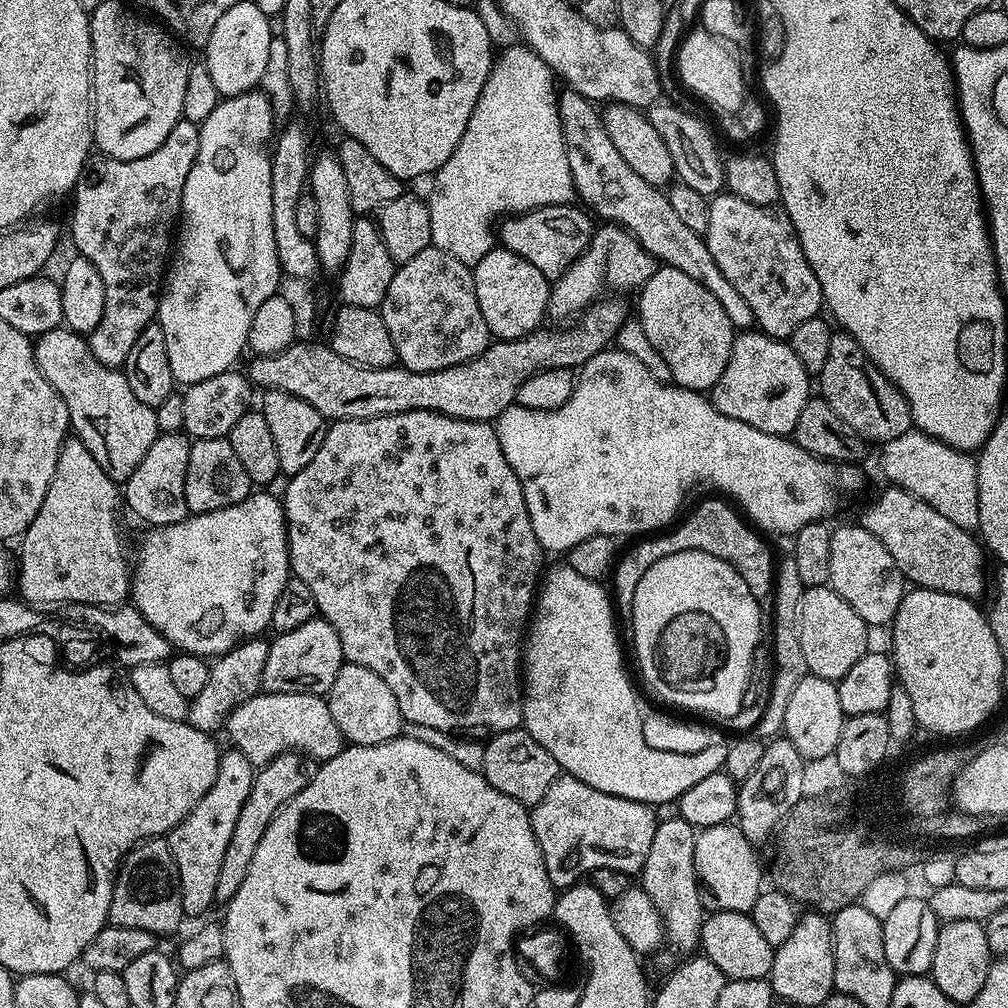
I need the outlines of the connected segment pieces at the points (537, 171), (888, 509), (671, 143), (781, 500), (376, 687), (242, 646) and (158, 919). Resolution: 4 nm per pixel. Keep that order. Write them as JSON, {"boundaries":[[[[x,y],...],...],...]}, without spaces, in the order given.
{"boundaries":[[[[519,42],[505,48],[495,57],[490,74],[486,78],[486,86],[482,86],[482,94],[474,106],[474,114],[470,114],[470,122],[466,122],[466,134],[462,134],[462,142],[458,142],[458,146],[454,146],[454,154],[450,154],[450,158],[446,158],[446,162],[442,162],[442,166],[434,173],[434,179],[431,181],[431,183],[433,182],[432,196],[429,195],[427,201],[430,210],[432,247],[454,254],[454,258],[458,258],[458,262],[475,266],[479,260],[486,258],[486,254],[497,243],[498,236],[494,229],[505,214],[529,212],[542,206],[573,203],[572,175],[570,174],[570,162],[566,162],[566,146],[562,138],[562,122],[556,105],[558,87],[556,88],[555,83],[557,84],[557,81],[554,79],[552,71],[546,66],[546,62],[542,62],[542,58],[534,49],[525,46],[523,43]]],[[[884,486],[884,489],[861,510],[858,523],[860,527],[870,530],[870,534],[874,534],[874,538],[878,538],[878,542],[882,542],[886,550],[890,550],[890,558],[894,558],[898,570],[909,585],[946,594],[958,594],[973,602],[979,601],[979,596],[984,592],[985,549],[973,533],[962,530],[962,526],[954,526],[954,522],[942,518],[942,514],[938,514],[934,506],[922,502],[904,488]]],[[[664,103],[654,104],[646,115],[654,130],[662,135],[662,142],[670,151],[673,171],[677,179],[705,196],[717,195],[724,185],[723,161],[712,142],[709,130],[690,113]]],[[[615,346],[594,354],[594,358],[590,358],[590,362],[586,362],[583,368],[579,369],[574,390],[563,406],[547,412],[546,410],[523,408],[518,403],[511,404],[501,416],[496,417],[494,427],[498,434],[498,442],[502,446],[502,454],[506,454],[506,462],[510,462],[510,470],[514,470],[514,474],[518,474],[518,482],[522,486],[522,494],[526,498],[526,510],[530,514],[530,526],[534,526],[534,534],[538,538],[541,549],[548,554],[551,552],[567,554],[571,548],[578,546],[578,542],[586,542],[586,538],[591,536],[611,536],[613,538],[632,536],[631,538],[636,538],[641,534],[652,534],[657,530],[667,529],[677,519],[676,511],[679,510],[684,495],[695,484],[713,484],[714,487],[721,488],[725,492],[721,493],[735,501],[742,509],[743,515],[757,529],[763,530],[765,533],[788,532],[788,534],[794,534],[798,530],[802,530],[802,526],[815,524],[828,518],[824,516],[830,515],[835,510],[836,503],[840,500],[840,492],[856,492],[864,484],[864,476],[856,469],[859,467],[855,463],[844,462],[833,467],[831,463],[802,450],[791,439],[766,434],[762,430],[754,430],[754,426],[746,426],[746,422],[738,422],[738,418],[726,418],[726,414],[719,412],[707,395],[654,378],[654,374],[650,374],[650,370],[646,370],[646,366],[642,366],[642,362],[638,362],[638,358],[634,358],[628,352],[620,351]]],[[[345,663],[334,678],[334,686],[326,694],[330,714],[334,722],[338,722],[338,730],[342,730],[348,744],[365,744],[374,746],[382,742],[390,742],[395,736],[401,735],[406,721],[398,710],[398,698],[394,698],[390,686],[368,670],[366,666]]],[[[245,638],[223,656],[215,657],[210,664],[210,679],[206,687],[188,705],[187,723],[209,734],[216,734],[219,728],[221,731],[227,725],[228,716],[239,704],[262,691],[262,670],[266,670],[268,645],[269,641],[264,638]]],[[[167,839],[144,840],[131,848],[116,869],[116,882],[112,886],[109,921],[118,926],[134,926],[134,930],[150,930],[157,938],[164,938],[186,920],[182,910],[182,894],[178,866]]]]}

